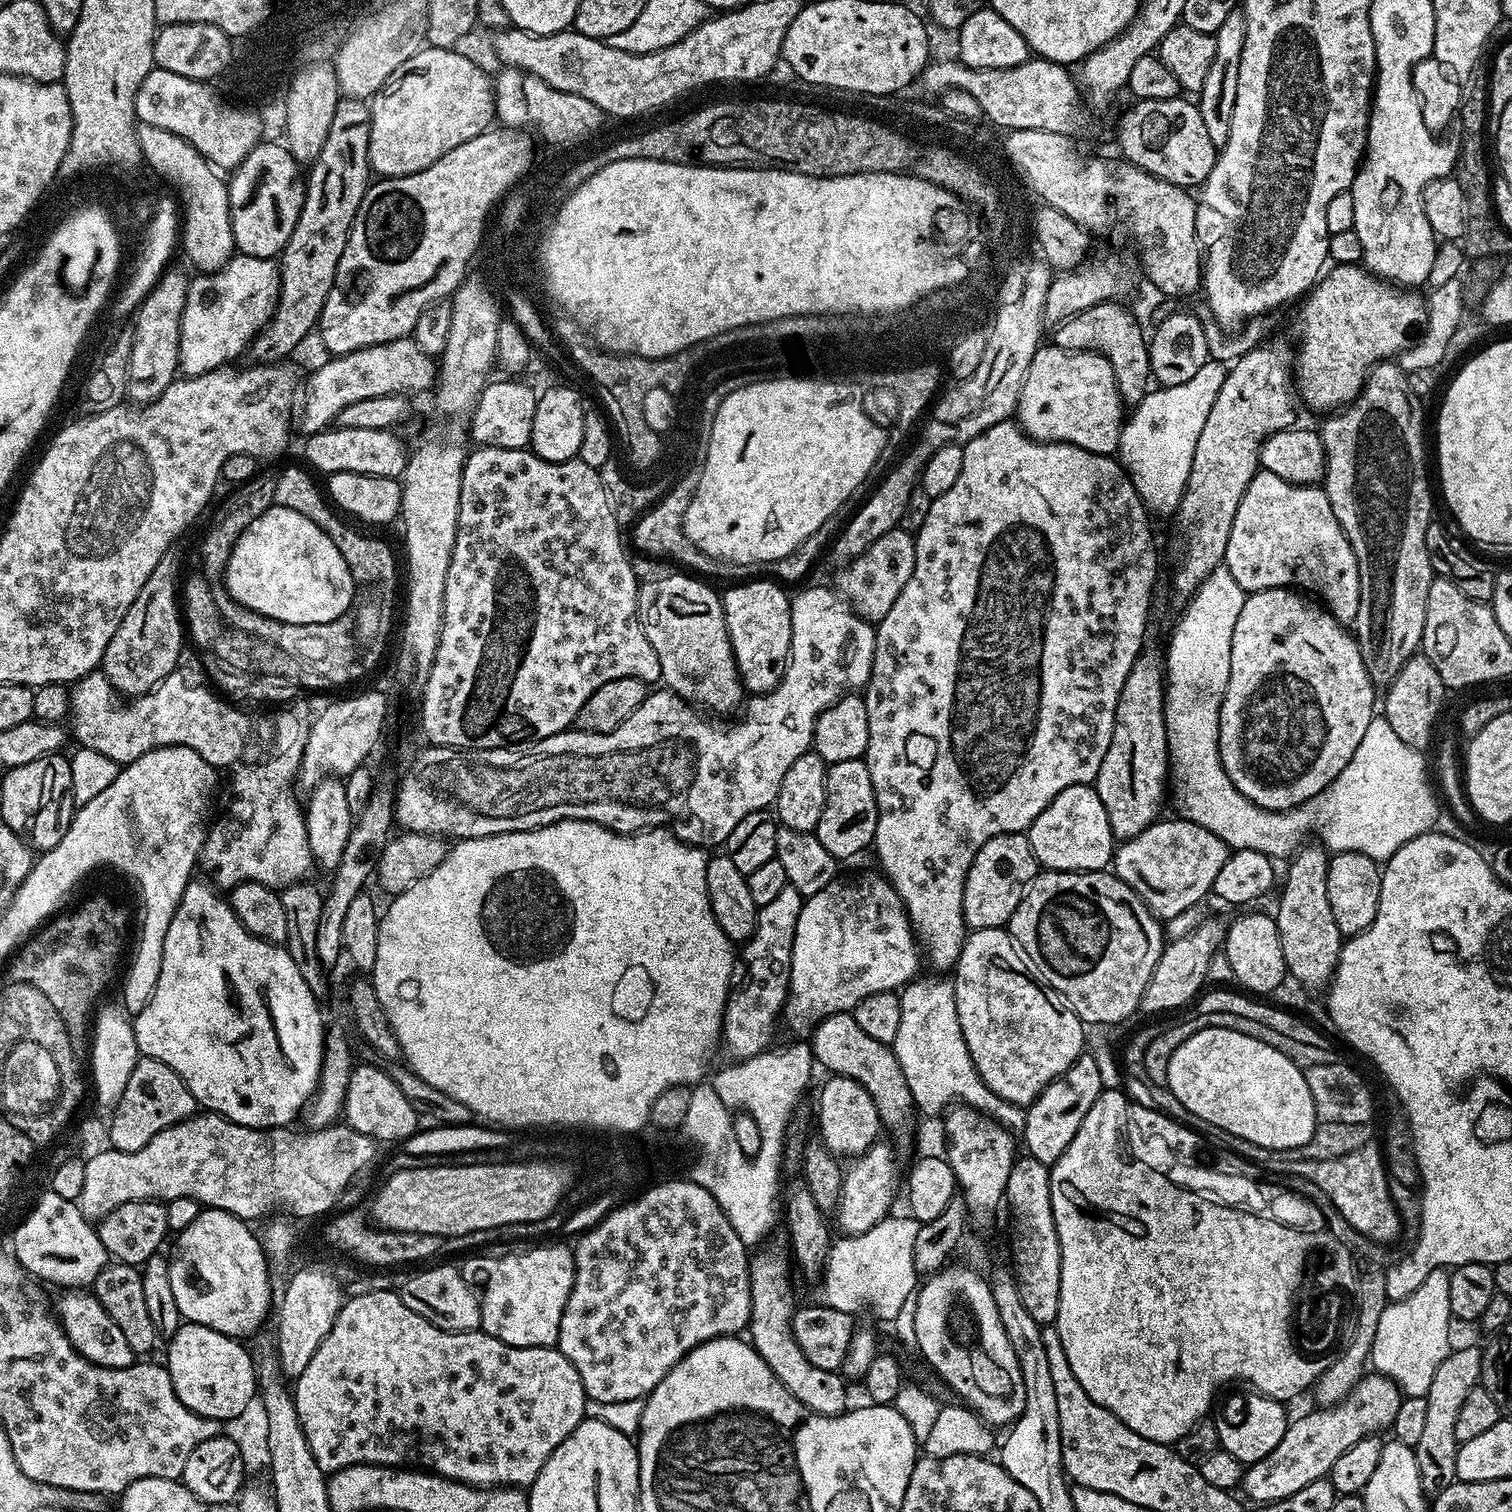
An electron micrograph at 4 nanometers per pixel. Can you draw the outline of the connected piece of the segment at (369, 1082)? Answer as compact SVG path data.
M357 1063L350 1074L350 1082L346 1086L343 1119L349 1128L358 1130L358 1134L366 1134L372 1140L397 1140L403 1142L410 1139L418 1131L418 1117L414 1106L398 1090L398 1082L390 1078L383 1067L375 1068L372 1064Z

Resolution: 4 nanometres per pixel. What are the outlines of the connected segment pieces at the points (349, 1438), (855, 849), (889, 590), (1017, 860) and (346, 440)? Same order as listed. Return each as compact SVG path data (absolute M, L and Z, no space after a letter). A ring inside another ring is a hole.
M349 1295L341 1303L340 1312L334 1318L334 1326L326 1338L322 1338L322 1346L314 1350L314 1358L310 1358L306 1370L295 1377L294 1399L302 1430L306 1434L306 1442L310 1442L310 1450L314 1454L314 1462L324 1473L331 1474L359 1464L383 1464L385 1466L411 1466L417 1470L427 1470L448 1480L457 1480L470 1484L474 1488L495 1488L511 1486L527 1489L538 1478L546 1458L561 1442L579 1426L586 1416L586 1397L582 1378L578 1378L578 1370L561 1354L559 1347L520 1348L512 1352L512 1378L484 1378L484 1382L466 1382L466 1378L446 1378L446 1374L438 1374L438 1364L418 1364L418 1356L404 1356L404 1344L380 1344L374 1342L374 1328L358 1328L358 1297Z
M859 759L828 765L826 802L815 830L818 842L822 842L822 846L826 846L826 850L830 850L837 861L844 862L875 841L879 817L867 763Z
M898 526L891 528L878 542L874 542L862 554L858 554L839 569L840 584L838 591L841 596L852 601L852 607L860 616L869 622L879 622L883 616L894 606L894 598L902 594L902 586L910 582L910 574L914 574L914 558L916 557L916 538L911 532L903 532Z
M1003 832L990 838L990 842L986 842L986 846L974 854L974 862L966 874L966 886L962 894L965 925L972 930L1004 928L1018 902L1022 902L1024 891L1037 871L1036 855L1025 833Z
M329 426L323 432L315 432L303 442L304 456L323 474L349 472L350 474L370 474L385 476L391 480L403 477L404 468L408 464L409 449L404 449L402 441L396 437L395 431L352 430Z

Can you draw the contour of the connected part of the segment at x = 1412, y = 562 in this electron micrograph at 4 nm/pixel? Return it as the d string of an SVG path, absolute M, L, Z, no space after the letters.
M1385 362L1376 365L1368 373L1368 380L1364 383L1364 389L1357 394L1351 404L1339 409L1335 414L1329 415L1324 425L1319 425L1318 431L1324 443L1326 454L1326 466L1324 467L1324 479L1322 487L1324 493L1330 498L1330 506L1334 510L1334 518L1342 526L1344 536L1350 542L1354 550L1354 558L1358 562L1358 574L1360 575L1360 601L1358 602L1358 614L1354 625L1354 635L1362 660L1366 662L1366 670L1370 674L1373 684L1387 686L1394 682L1398 670L1406 666L1411 656L1417 655L1424 639L1424 623L1426 622L1426 598L1434 579L1434 573L1430 566L1430 554L1426 554L1426 526L1434 518L1432 512L1432 488L1428 485L1428 464L1424 461L1424 412L1420 409L1420 400L1412 389L1409 373L1400 368L1399 363Z

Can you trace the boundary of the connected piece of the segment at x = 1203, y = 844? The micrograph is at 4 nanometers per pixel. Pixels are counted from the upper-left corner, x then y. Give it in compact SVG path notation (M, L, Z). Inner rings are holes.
M1183 818L1157 820L1142 833L1123 841L1113 853L1112 870L1120 880L1126 882L1142 898L1143 902L1162 920L1176 917L1186 909L1197 907L1199 901L1208 896L1218 871L1222 870L1230 855L1230 849L1216 834Z

